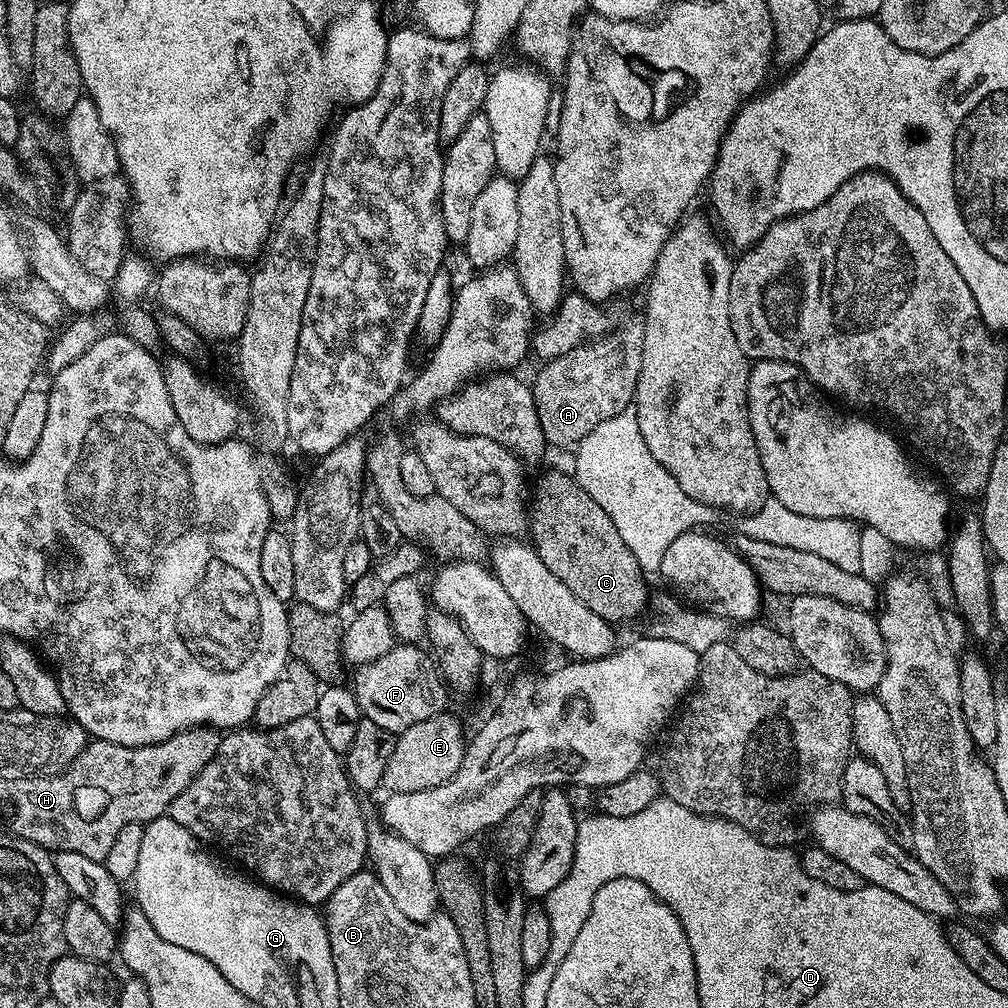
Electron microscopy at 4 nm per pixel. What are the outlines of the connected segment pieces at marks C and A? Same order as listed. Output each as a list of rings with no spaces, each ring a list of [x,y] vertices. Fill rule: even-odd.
[[[548,472],[536,484],[536,501],[530,504],[530,539],[531,547],[536,549],[538,558],[594,614],[598,614],[609,624],[619,626],[623,620],[632,620],[643,608],[650,604],[648,584],[644,581],[646,572],[640,567],[634,554],[624,544],[622,537],[615,529],[610,515],[602,510],[590,494],[579,485],[569,473]]]
[[[639,319],[628,320],[621,328],[613,327],[607,335],[582,343],[574,350],[570,350],[570,354],[562,354],[541,367],[544,369],[537,374],[536,381],[531,381],[530,387],[542,434],[551,447],[553,444],[556,448],[571,449],[586,438],[596,426],[629,408],[636,398],[638,370],[642,370],[643,341],[643,323]]]

